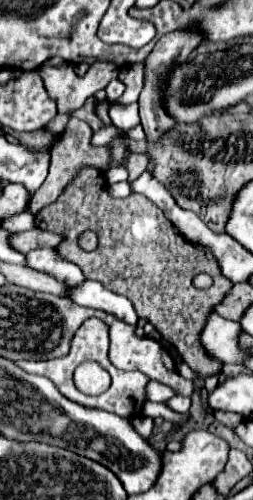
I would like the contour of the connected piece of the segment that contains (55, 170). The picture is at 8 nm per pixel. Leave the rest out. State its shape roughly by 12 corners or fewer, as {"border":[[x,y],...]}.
{"border":[[68,119],[50,153],[50,173],[31,212],[54,203],[82,167],[108,167],[108,147]]}

